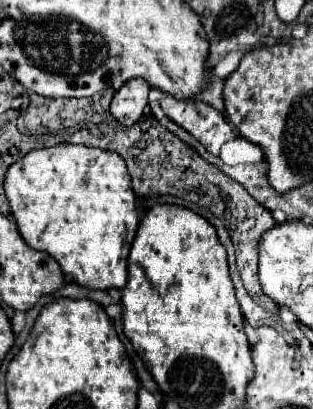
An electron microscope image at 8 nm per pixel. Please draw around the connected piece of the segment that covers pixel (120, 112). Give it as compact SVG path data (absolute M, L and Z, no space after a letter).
M143 79L127 81L111 101L113 117L123 125L137 123L147 105L147 93L149 93L149 85Z

